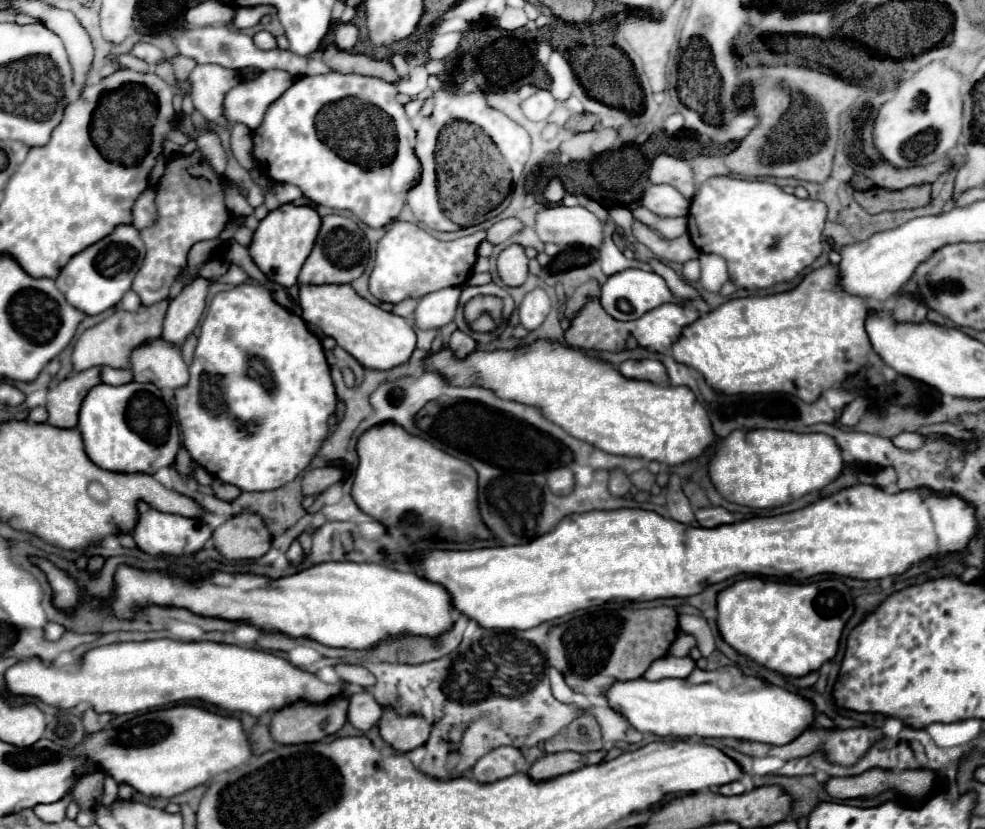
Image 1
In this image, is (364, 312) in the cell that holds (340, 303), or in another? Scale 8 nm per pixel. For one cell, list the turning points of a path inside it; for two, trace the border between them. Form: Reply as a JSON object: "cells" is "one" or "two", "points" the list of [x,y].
{"cells":"one","points":[[352,306]]}

